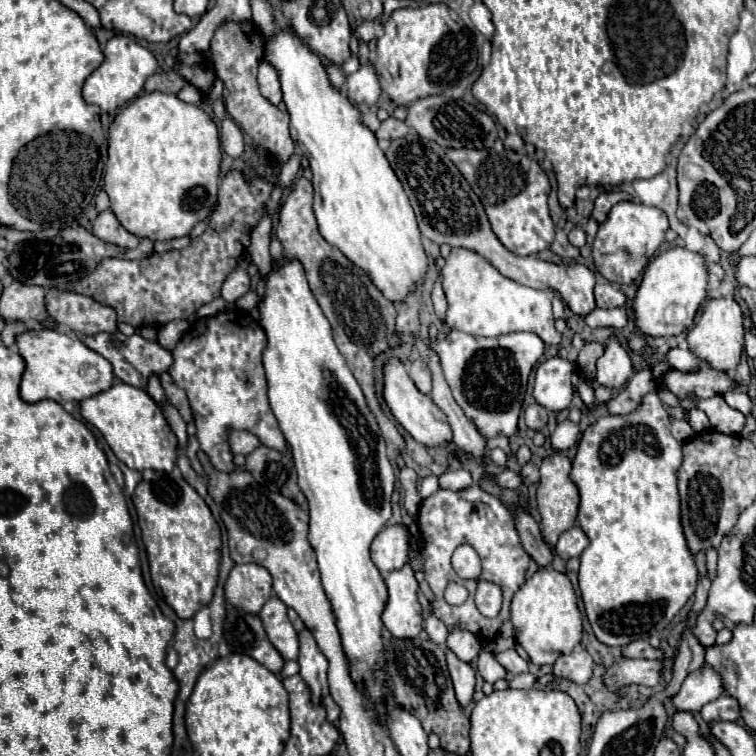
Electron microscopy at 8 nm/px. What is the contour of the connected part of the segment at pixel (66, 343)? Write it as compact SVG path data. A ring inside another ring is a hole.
M43 329L41 333L19 333L15 337L15 343L21 357L25 359L25 373L21 377L19 393L27 403L37 403L41 399L53 399L57 403L81 401L109 389L113 383L111 363L83 345L77 337L69 337L55 329Z

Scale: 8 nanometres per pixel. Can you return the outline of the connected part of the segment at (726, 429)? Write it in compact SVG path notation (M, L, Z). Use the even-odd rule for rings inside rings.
M691 397L691 399L697 403L697 407L701 411L707 413L711 425L719 433L725 433L725 435L739 435L741 433L745 417L743 417L743 413L731 409L723 397L711 397L709 401L697 401L695 397Z

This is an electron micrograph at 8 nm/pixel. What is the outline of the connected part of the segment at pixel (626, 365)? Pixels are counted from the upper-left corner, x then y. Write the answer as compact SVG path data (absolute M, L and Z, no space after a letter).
M609 335L603 355L597 359L597 381L601 385L619 389L627 383L633 373L633 363L629 357L629 349L617 339L617 335Z

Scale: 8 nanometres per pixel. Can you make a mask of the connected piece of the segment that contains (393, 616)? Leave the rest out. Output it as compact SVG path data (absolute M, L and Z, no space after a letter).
M407 563L405 567L385 575L387 587L387 603L381 613L383 625L395 637L417 637L423 629L421 605L417 601L417 581L413 577L413 567Z

